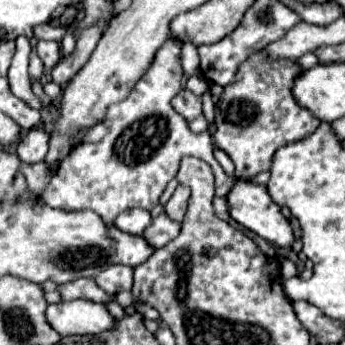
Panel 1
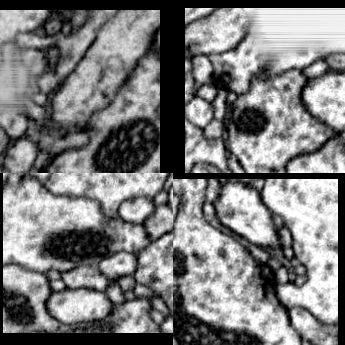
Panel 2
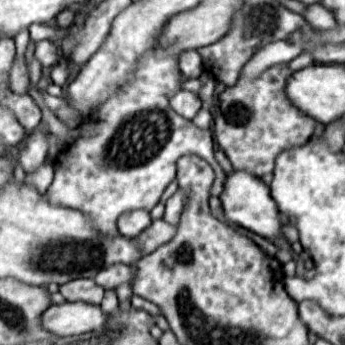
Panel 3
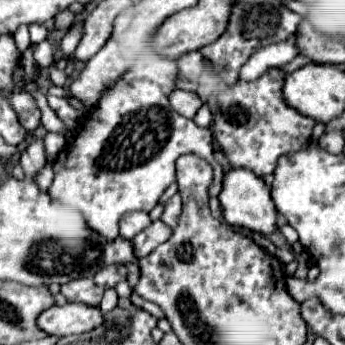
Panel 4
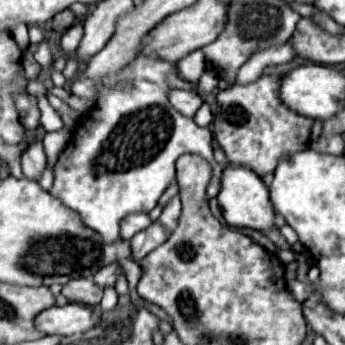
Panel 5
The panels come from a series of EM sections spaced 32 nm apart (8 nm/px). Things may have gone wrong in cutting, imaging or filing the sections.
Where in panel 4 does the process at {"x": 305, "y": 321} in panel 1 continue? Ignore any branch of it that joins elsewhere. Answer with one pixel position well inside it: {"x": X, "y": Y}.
{"x": 342, "y": 331}

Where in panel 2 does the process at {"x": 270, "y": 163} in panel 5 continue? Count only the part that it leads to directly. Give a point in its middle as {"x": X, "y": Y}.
{"x": 267, "y": 126}

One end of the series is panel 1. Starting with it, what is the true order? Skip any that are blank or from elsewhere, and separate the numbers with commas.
1, 2, 3, 4, 5

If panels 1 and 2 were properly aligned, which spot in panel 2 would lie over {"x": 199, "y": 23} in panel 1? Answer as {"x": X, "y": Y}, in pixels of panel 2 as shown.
{"x": 211, "y": 31}

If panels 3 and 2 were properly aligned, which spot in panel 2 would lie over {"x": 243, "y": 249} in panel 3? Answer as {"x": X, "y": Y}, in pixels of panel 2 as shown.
{"x": 235, "y": 255}

